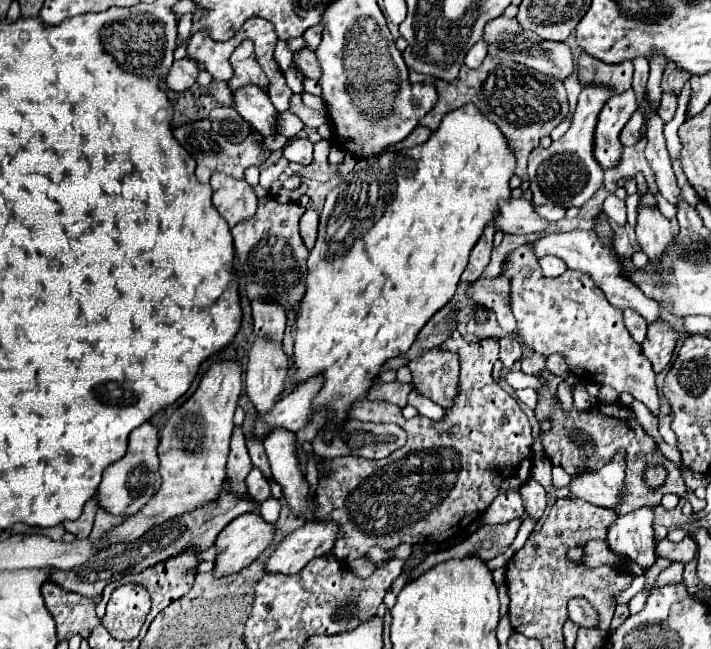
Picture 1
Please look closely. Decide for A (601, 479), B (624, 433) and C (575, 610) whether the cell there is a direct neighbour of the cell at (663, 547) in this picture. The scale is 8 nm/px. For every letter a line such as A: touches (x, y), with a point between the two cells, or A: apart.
A: apart
B: apart
C: apart

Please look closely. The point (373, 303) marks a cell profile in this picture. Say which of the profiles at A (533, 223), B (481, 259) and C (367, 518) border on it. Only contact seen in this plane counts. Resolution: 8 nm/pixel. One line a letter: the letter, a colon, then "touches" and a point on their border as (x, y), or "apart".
A: touches (499, 209)
B: touches (472, 248)
C: touches (352, 404)

